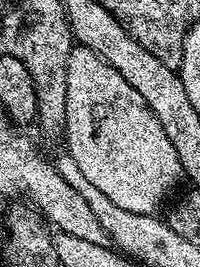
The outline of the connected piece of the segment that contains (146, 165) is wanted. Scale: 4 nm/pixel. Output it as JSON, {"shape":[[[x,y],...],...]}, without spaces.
{"shape":[[[73,48],[66,67],[66,152],[78,163],[78,171],[107,195],[116,206],[135,213],[157,212],[164,196],[184,177],[174,143],[138,95],[110,63],[90,49]]]}

